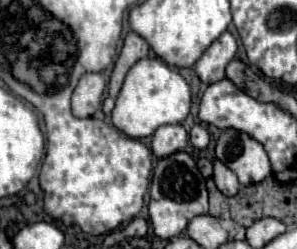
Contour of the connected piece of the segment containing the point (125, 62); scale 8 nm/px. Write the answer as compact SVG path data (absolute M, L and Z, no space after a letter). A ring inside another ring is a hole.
M129 33L125 37L125 43L123 43L123 49L115 61L115 67L113 67L113 73L111 73L111 79L109 79L109 97L117 97L119 89L121 89L121 83L125 79L125 73L143 57L149 55L149 45L143 37L139 37L137 33Z

